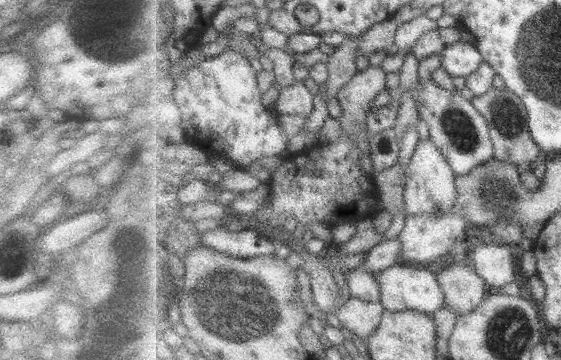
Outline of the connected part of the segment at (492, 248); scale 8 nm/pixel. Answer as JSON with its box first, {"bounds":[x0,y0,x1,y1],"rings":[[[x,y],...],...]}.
{"bounds":[465,241,517,291],"rings":[[[497,241],[481,243],[465,253],[471,258],[472,267],[487,281],[492,291],[517,281],[511,246]]]}

